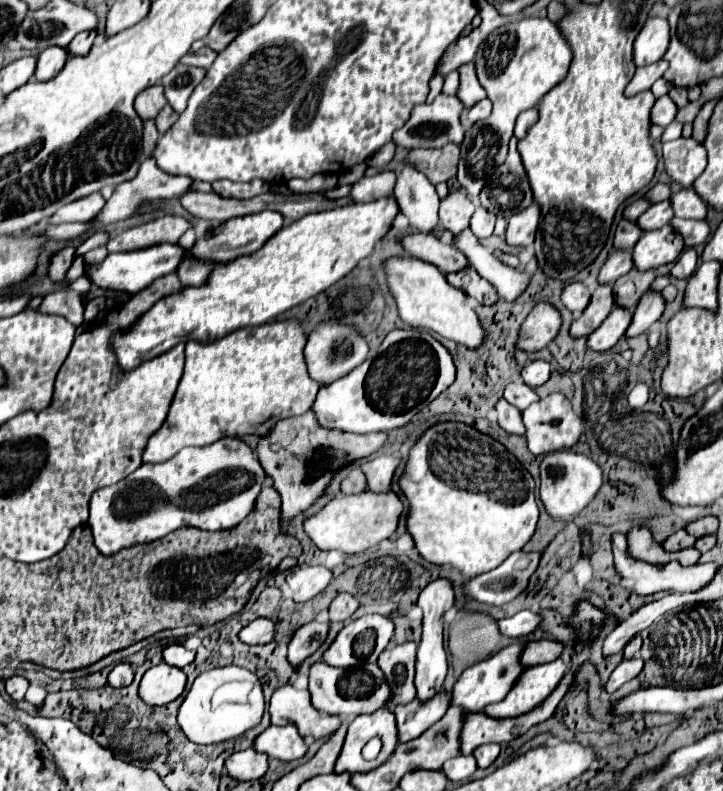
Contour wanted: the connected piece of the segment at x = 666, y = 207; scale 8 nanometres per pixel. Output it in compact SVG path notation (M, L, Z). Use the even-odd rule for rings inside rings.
M664 200L664 202L652 204L652 206L636 220L636 224L638 224L644 232L648 232L648 230L658 230L658 228L666 226L666 224L672 220L672 216L674 216L672 206L670 206L668 200Z

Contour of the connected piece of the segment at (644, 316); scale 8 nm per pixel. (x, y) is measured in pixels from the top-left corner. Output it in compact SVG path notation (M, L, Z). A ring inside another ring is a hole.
M648 290L640 298L640 302L634 310L634 318L626 330L626 338L634 338L634 336L644 334L662 316L662 312L664 312L664 298L658 292Z

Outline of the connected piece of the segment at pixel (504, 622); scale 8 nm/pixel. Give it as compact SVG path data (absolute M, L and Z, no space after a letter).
M522 610L512 618L502 618L498 622L498 628L500 628L500 632L504 636L520 638L520 636L526 636L526 634L534 632L538 624L540 624L540 616L538 614L534 614L530 610Z

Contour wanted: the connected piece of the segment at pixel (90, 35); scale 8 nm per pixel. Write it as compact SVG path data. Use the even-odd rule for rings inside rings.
M80 32L80 36L76 36L72 40L72 44L68 46L68 52L72 56L86 56L92 48L92 42L96 38L96 32Z

